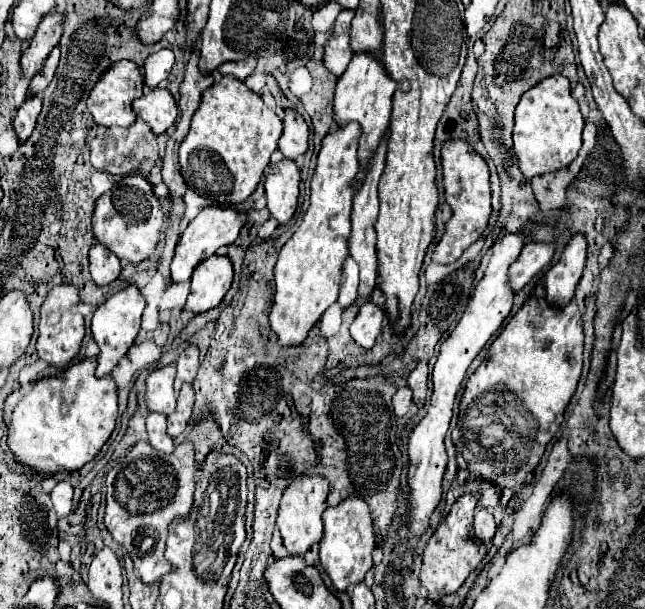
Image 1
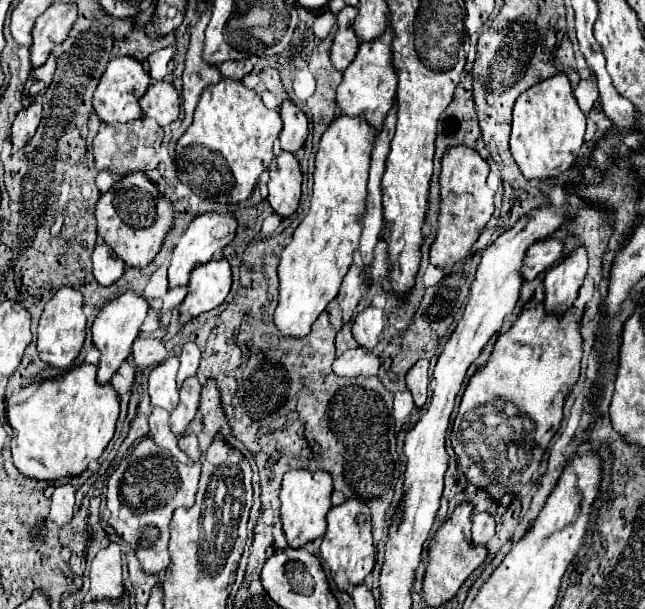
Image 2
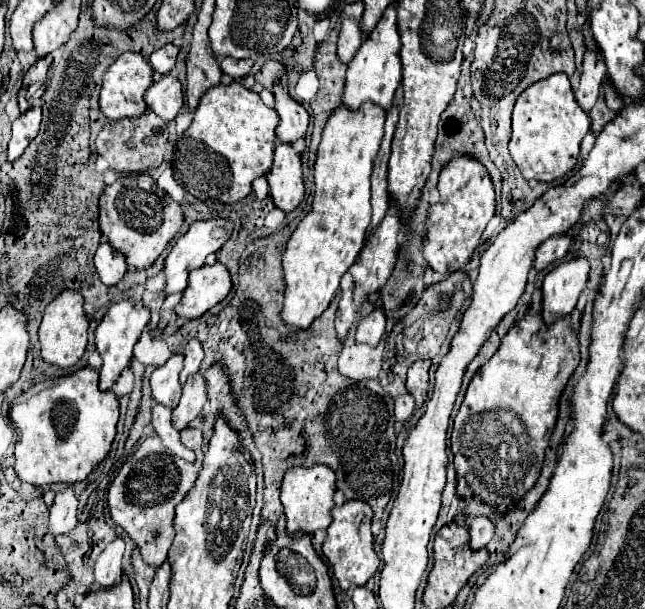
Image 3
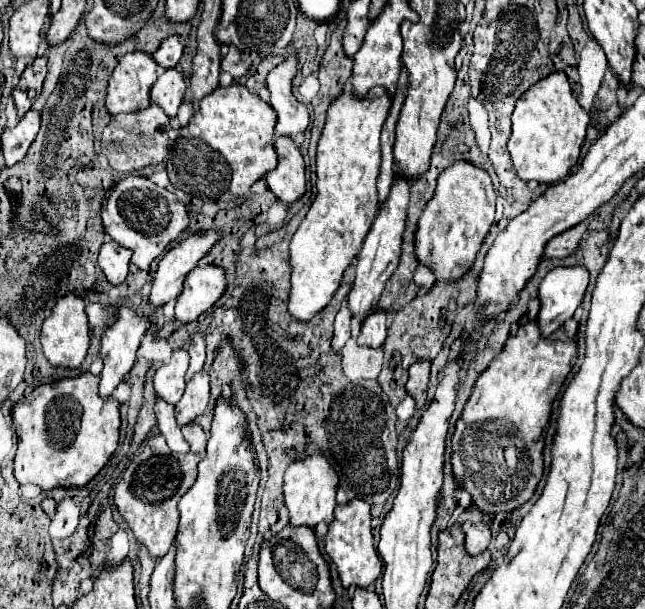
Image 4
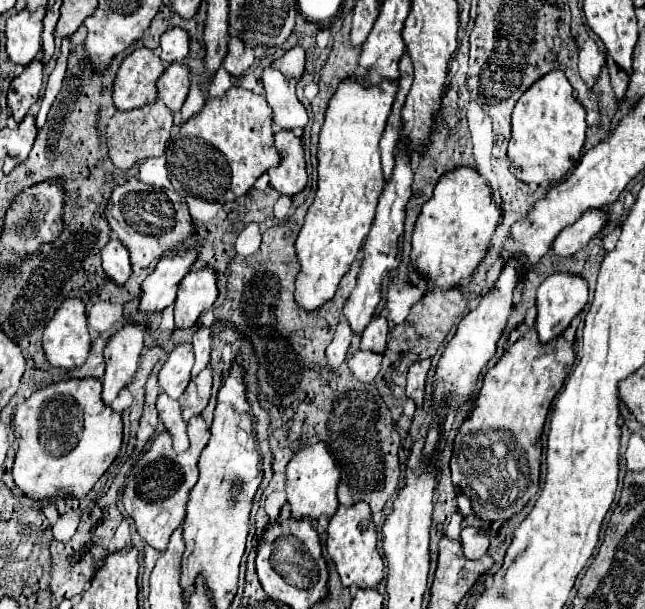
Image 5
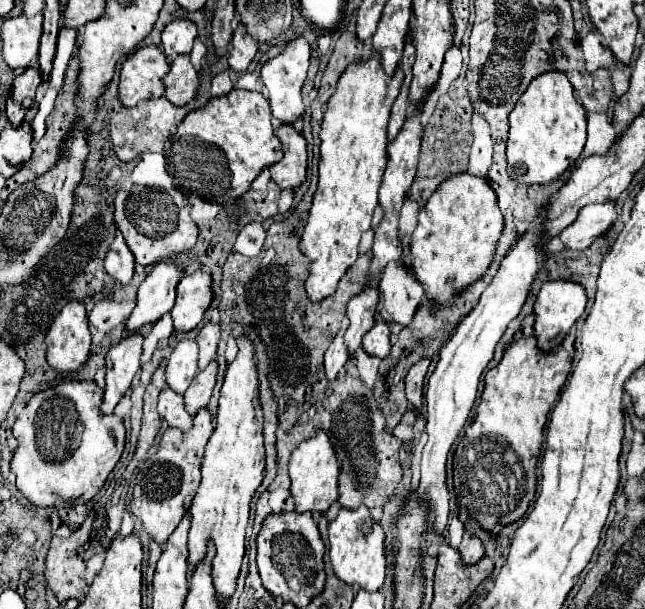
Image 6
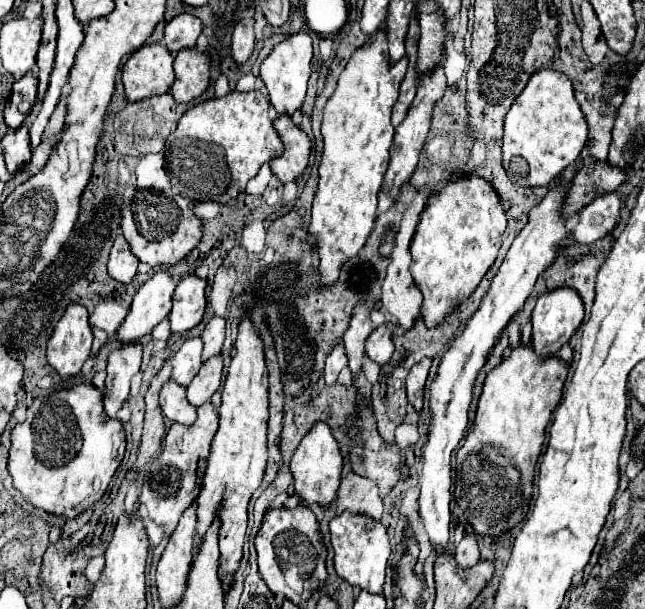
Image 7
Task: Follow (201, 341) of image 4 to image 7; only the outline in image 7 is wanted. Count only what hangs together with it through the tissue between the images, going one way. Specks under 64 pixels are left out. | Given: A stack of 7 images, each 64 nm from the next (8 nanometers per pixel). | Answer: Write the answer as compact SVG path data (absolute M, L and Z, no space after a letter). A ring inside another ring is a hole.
M212 316L202 332L202 340L204 340L202 360L208 360L210 356L220 354L224 338L226 338L226 320L222 316Z

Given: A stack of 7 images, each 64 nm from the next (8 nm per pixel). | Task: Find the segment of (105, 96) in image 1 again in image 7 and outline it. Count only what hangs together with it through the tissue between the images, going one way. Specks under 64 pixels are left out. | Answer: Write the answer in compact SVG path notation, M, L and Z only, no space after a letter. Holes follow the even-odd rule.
M162 44L138 48L122 68L122 82L130 102L168 92L172 80L176 80L174 54Z

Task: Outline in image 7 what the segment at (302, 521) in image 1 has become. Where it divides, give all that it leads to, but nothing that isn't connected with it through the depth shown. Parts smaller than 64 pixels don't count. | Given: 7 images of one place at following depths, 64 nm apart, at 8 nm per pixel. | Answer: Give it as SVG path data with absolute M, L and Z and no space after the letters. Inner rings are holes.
M316 422L308 430L308 434L302 438L302 442L298 444L298 448L292 456L292 462L290 462L290 470L292 470L294 482L296 482L294 484L296 494L302 498L304 504L316 502L320 506L328 506L336 498L342 468L344 468L344 458L340 454L340 446L338 446L336 438L332 436L332 430L324 422Z

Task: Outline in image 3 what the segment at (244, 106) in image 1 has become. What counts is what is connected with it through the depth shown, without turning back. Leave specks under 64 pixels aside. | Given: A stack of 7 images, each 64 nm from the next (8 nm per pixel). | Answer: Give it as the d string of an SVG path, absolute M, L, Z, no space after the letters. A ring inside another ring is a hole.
M232 82L228 86L220 84L216 88L210 88L194 114L194 120L190 128L178 138L174 156L172 156L172 168L174 168L174 180L190 192L194 198L202 202L220 202L220 204L234 204L250 194L250 184L258 176L266 174L272 168L274 160L274 138L276 138L276 126L278 126L278 114L274 108L268 108L260 96L248 88L244 88L238 82Z

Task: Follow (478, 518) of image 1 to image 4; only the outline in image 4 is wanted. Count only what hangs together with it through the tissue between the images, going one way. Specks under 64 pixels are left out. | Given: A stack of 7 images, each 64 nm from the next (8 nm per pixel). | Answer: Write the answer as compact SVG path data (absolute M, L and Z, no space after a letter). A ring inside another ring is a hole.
M482 522L480 524L472 524L472 526L466 526L464 534L466 534L466 552L470 556L478 556L490 544L490 530Z

